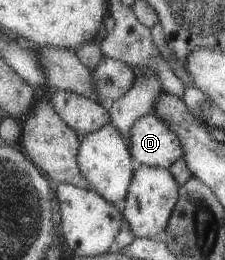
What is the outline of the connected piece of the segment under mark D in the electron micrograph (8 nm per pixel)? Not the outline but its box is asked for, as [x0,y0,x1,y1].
[129,111,183,169]

